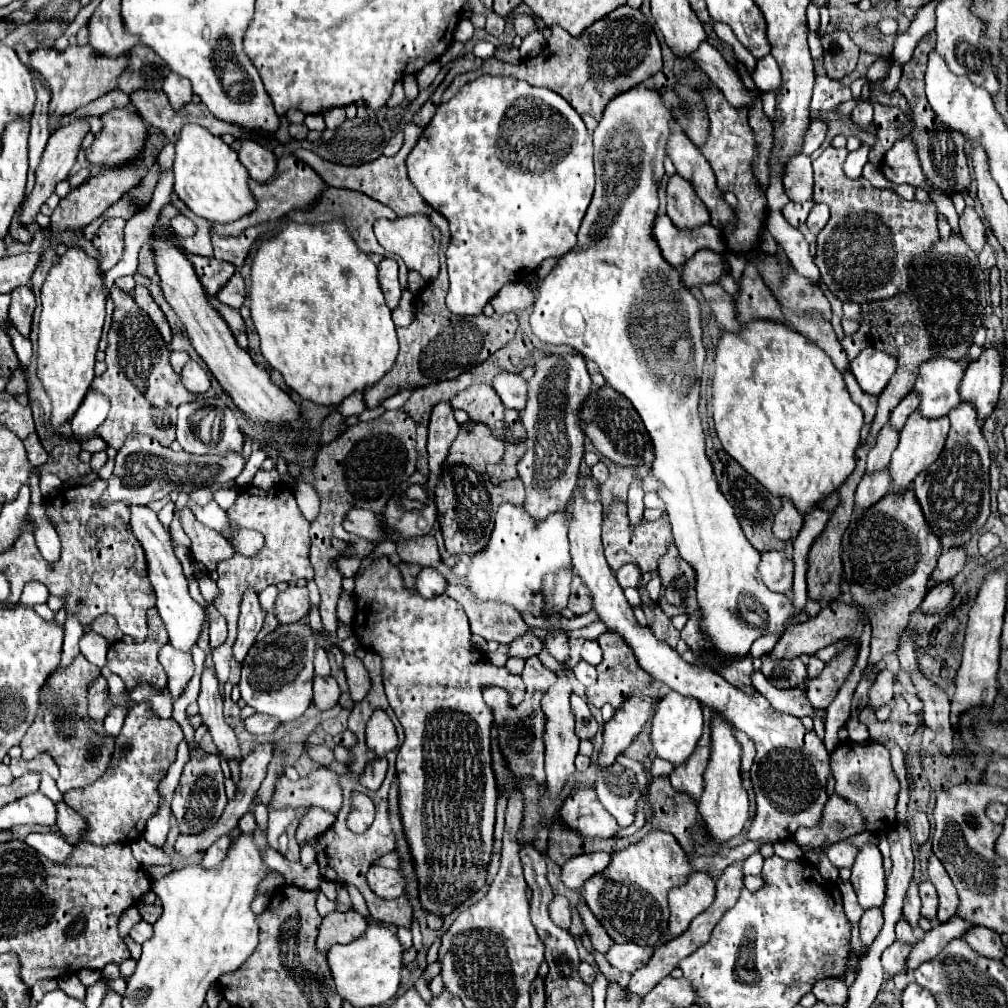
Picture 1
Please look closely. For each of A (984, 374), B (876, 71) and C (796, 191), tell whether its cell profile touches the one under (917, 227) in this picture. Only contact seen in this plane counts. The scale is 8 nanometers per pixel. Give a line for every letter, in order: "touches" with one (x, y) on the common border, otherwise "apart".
A: apart
B: apart
C: touches (813, 180)

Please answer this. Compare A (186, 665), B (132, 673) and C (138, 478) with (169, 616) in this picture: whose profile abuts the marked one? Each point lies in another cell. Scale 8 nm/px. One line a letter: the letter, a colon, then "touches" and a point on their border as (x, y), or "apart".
A: touches (177, 649)
B: touches (163, 623)
C: touches (139, 504)

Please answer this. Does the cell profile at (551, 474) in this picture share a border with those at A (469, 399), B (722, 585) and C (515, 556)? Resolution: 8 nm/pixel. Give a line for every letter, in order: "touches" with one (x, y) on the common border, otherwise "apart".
A: touches (522, 425)
B: touches (581, 355)
C: touches (546, 516)

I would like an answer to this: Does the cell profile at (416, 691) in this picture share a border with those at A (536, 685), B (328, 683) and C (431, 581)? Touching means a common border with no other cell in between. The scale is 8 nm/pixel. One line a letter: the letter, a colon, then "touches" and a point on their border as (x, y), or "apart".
A: touches (505, 690)
B: apart
C: touches (423, 596)

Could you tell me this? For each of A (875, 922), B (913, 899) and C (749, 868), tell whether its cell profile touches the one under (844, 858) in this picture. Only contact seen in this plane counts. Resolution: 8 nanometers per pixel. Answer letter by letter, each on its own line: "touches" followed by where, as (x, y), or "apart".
A: apart
B: apart
C: apart

